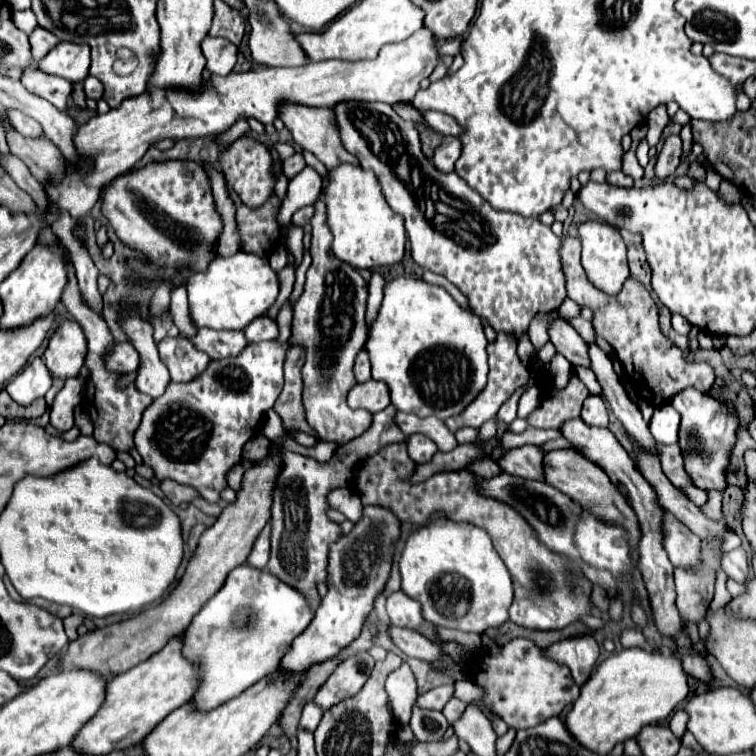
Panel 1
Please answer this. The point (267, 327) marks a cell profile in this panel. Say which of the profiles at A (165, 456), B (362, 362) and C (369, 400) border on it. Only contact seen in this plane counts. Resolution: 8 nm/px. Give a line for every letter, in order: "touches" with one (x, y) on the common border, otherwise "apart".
A: touches (262, 340)
B: apart
C: apart

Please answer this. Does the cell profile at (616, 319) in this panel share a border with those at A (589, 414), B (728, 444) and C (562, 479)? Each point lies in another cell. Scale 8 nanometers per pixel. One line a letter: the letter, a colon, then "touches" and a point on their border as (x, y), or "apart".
A: apart
B: touches (687, 387)
C: apart

